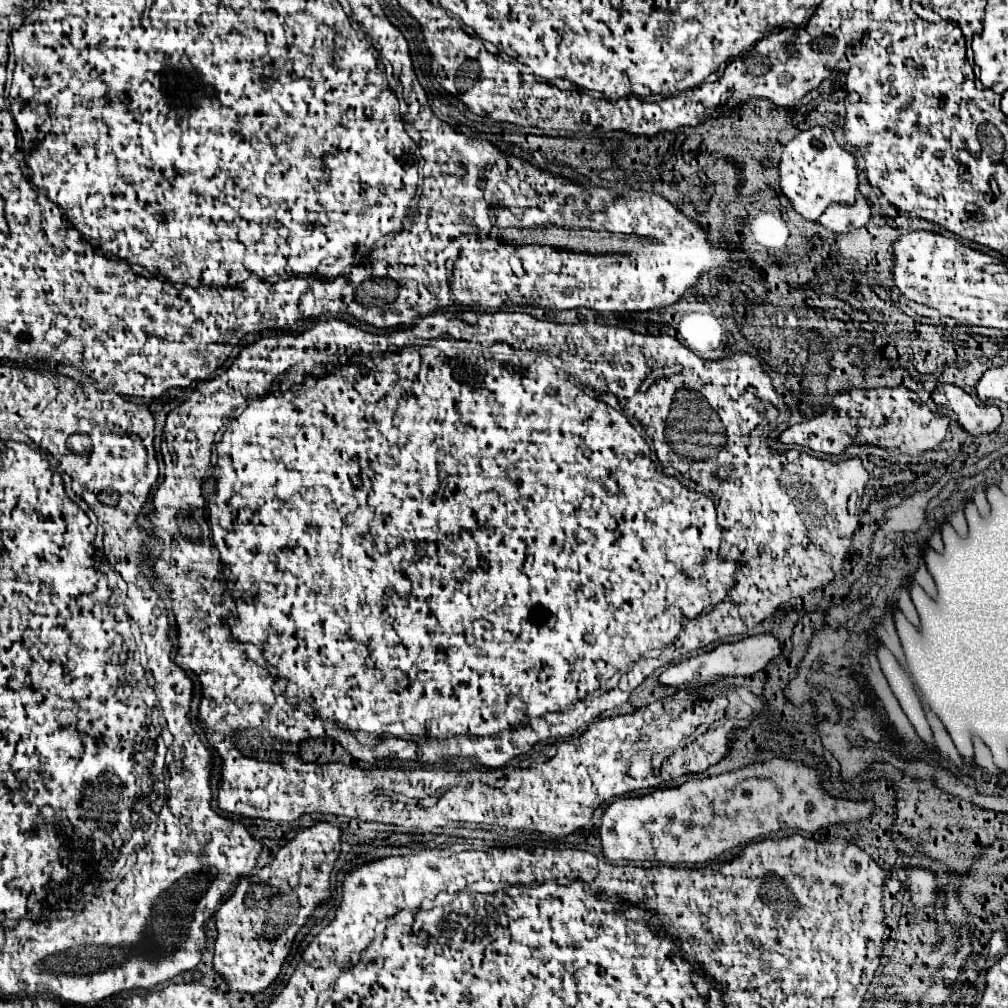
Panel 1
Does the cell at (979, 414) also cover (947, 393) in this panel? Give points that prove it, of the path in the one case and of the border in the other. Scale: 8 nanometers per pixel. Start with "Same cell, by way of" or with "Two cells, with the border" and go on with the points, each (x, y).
Same cell, by way of (963, 402)

